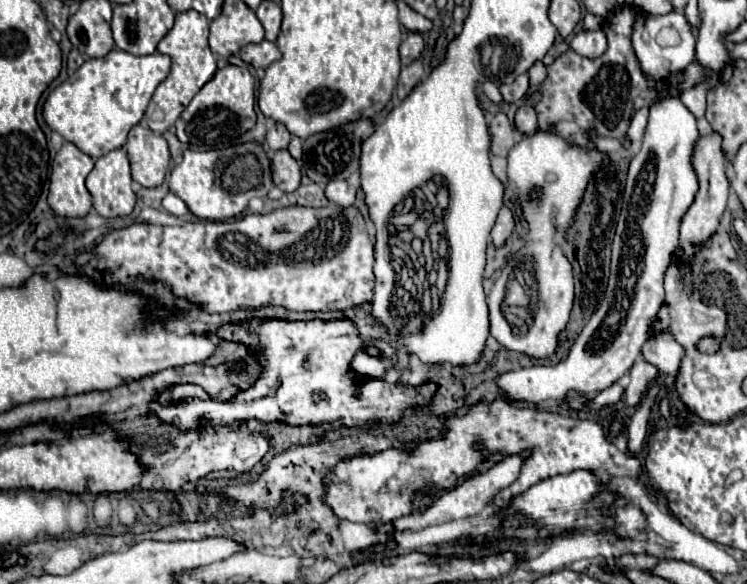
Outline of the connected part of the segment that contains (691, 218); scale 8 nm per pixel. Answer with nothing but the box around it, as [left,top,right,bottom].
[681,131,729,249]

